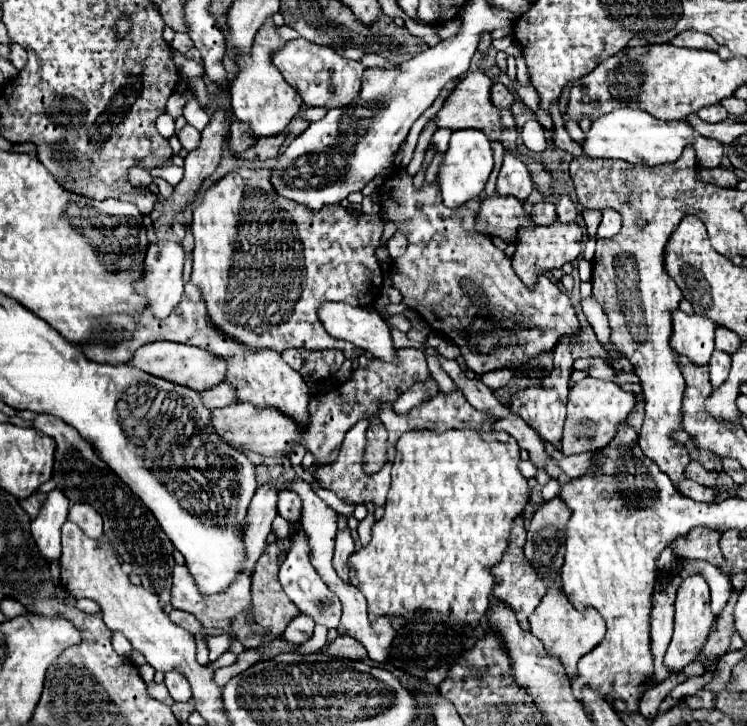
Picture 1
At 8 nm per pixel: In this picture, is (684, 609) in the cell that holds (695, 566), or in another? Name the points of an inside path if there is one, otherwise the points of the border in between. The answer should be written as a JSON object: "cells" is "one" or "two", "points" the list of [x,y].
{"cells":"two","points":[[682,579],[688,578],[693,574],[700,574],[704,578],[704,580],[706,580],[710,589],[710,608],[716,615]]}

